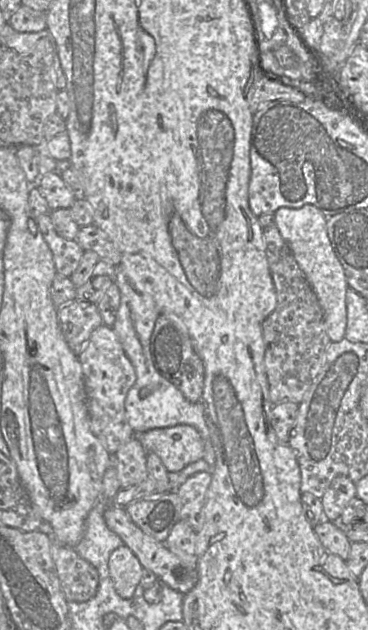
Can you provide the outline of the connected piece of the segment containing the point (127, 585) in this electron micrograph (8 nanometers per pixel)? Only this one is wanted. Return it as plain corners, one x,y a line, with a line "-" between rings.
126,544
116,548
110,555
108,571
117,594
125,599
133,597
143,569
137,556

